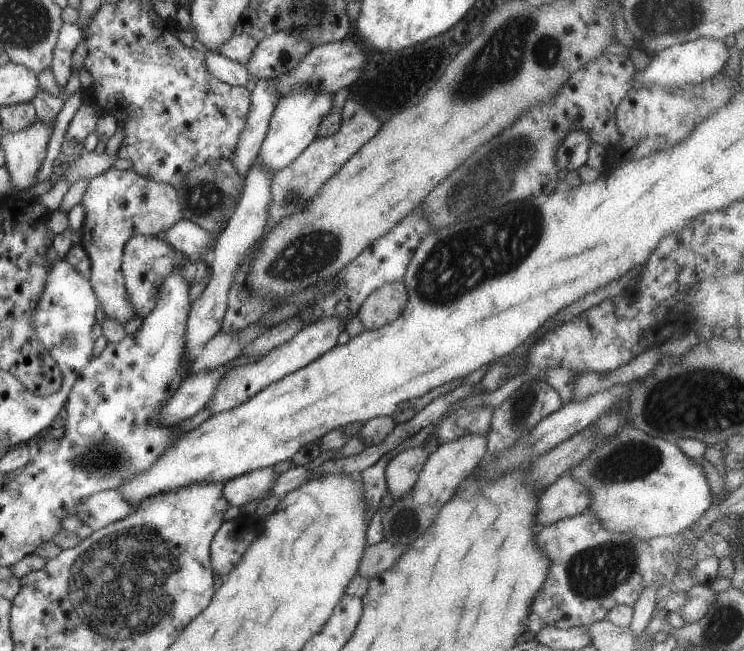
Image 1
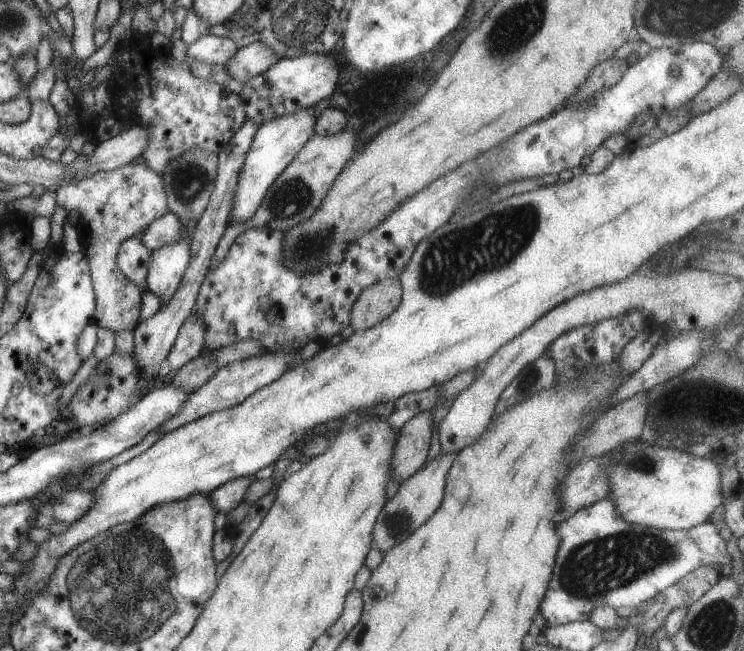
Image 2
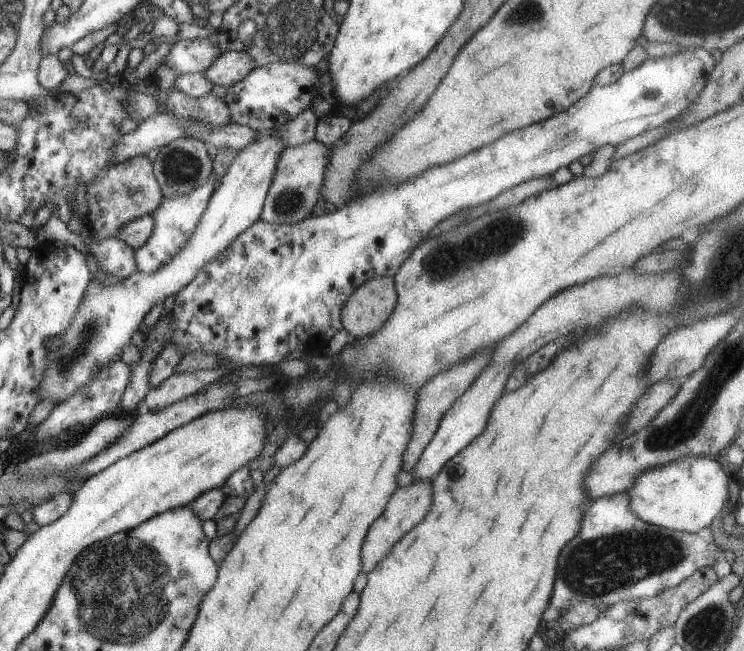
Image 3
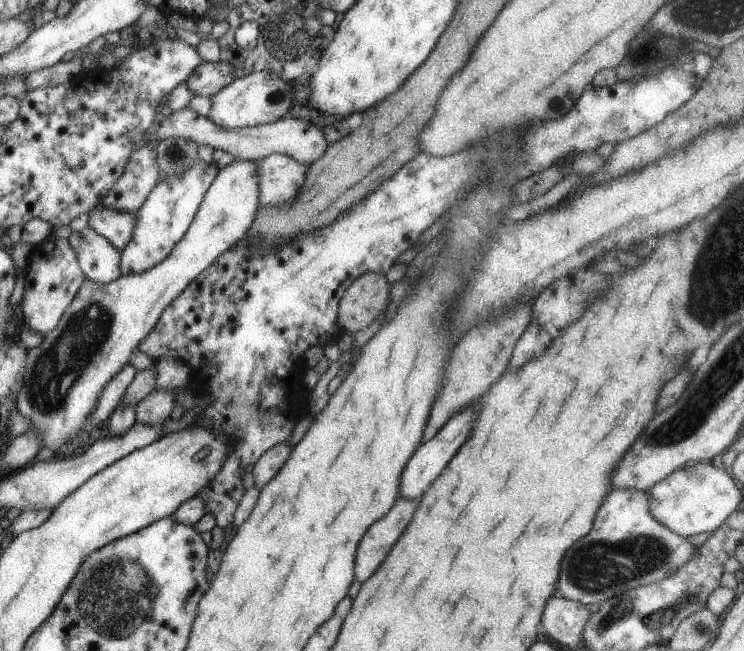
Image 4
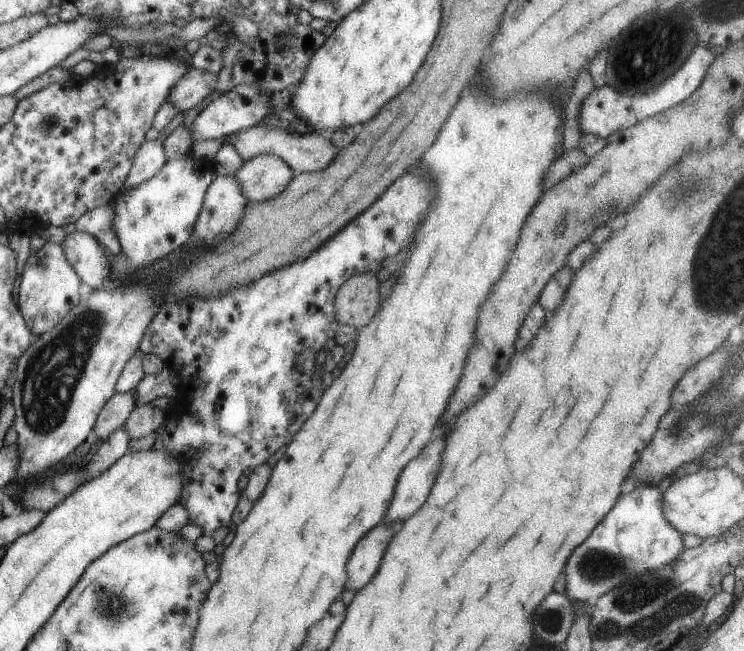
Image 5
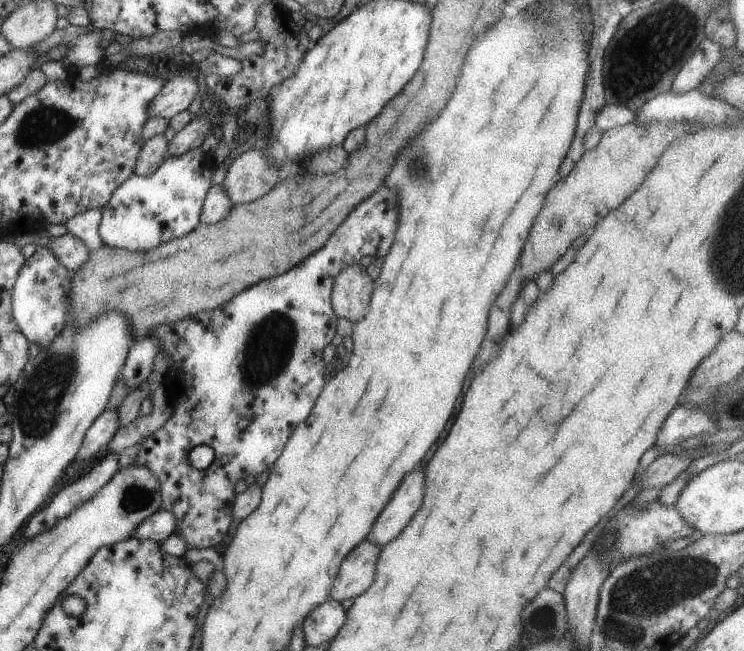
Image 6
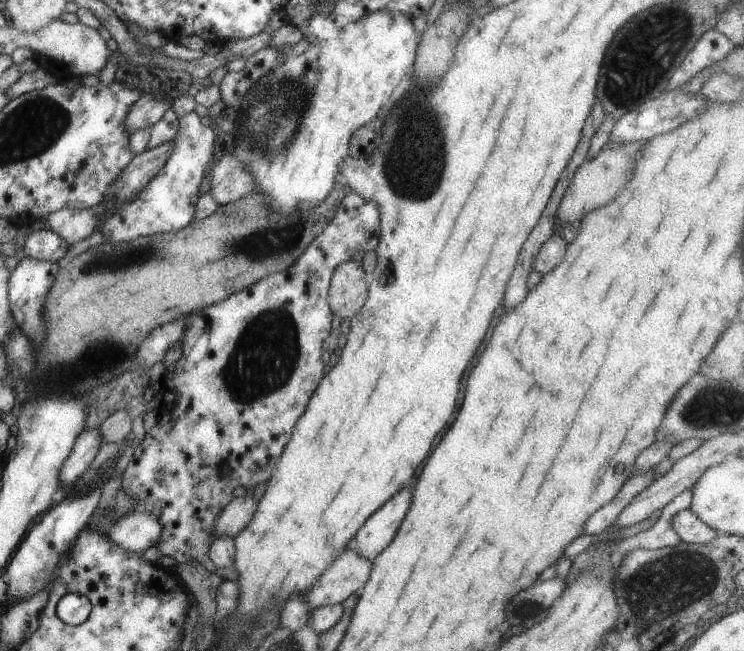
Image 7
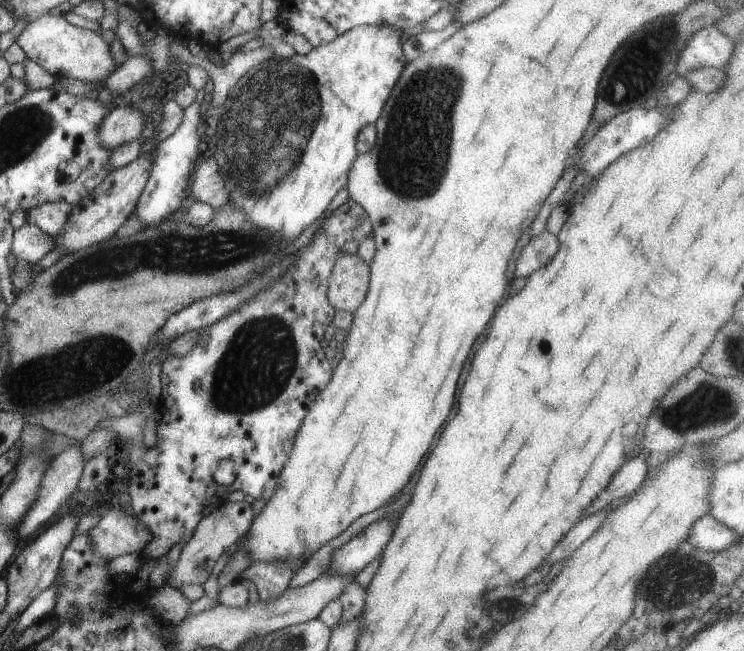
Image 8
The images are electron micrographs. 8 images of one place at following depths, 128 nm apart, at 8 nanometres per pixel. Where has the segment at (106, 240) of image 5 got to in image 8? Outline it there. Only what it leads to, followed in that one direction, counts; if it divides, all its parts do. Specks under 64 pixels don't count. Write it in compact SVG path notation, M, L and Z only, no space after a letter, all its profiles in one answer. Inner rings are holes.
M65 201L43 203L29 209L25 216L25 222L38 226L51 238L57 236L66 223L71 205Z

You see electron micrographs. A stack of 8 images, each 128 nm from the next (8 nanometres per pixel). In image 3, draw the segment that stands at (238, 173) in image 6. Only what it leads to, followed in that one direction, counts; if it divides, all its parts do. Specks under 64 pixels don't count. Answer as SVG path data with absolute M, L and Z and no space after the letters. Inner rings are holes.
M317 140L303 142L299 146L286 147L277 162L275 162L275 172L269 184L269 189L265 194L259 219L272 224L295 224L303 220L305 216L311 214L315 202L319 195L319 188L323 184L323 168L327 166L329 158L329 147L323 146Z

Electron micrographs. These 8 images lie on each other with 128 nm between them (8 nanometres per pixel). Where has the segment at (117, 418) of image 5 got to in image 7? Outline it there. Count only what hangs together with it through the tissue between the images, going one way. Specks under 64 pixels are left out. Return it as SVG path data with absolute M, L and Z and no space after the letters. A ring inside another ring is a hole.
M97 425L81 431L75 439L69 456L63 461L58 472L58 481L61 486L69 486L84 470L97 454L102 445Z

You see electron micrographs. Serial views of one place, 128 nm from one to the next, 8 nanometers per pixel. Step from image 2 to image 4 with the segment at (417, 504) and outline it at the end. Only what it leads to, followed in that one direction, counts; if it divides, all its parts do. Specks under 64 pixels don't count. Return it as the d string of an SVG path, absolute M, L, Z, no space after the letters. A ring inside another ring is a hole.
M397 498L391 510L367 528L367 532L363 534L357 546L357 556L353 566L355 580L363 582L379 568L379 564L383 562L387 552L399 538L401 530L405 530L407 522L411 520L415 506L417 506L417 500Z

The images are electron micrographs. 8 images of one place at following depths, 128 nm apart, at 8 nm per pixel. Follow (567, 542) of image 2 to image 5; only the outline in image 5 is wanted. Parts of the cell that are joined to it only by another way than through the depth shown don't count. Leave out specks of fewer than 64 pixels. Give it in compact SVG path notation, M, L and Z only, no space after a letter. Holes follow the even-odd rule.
M641 484L631 492L619 493L603 520L571 552L565 564L563 593L572 602L591 603L631 576L670 563L683 549L681 535L663 516L662 493L653 485Z

